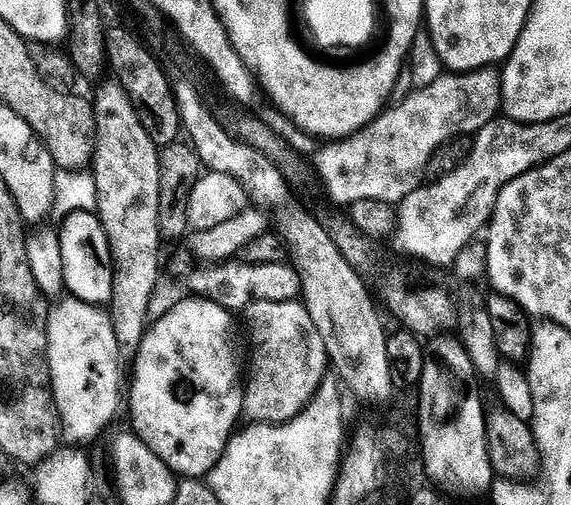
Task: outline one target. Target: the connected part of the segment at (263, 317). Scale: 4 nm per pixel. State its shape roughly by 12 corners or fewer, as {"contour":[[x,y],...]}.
{"contour":[[301,300],[256,302],[244,417],[278,426],[327,378]]}

